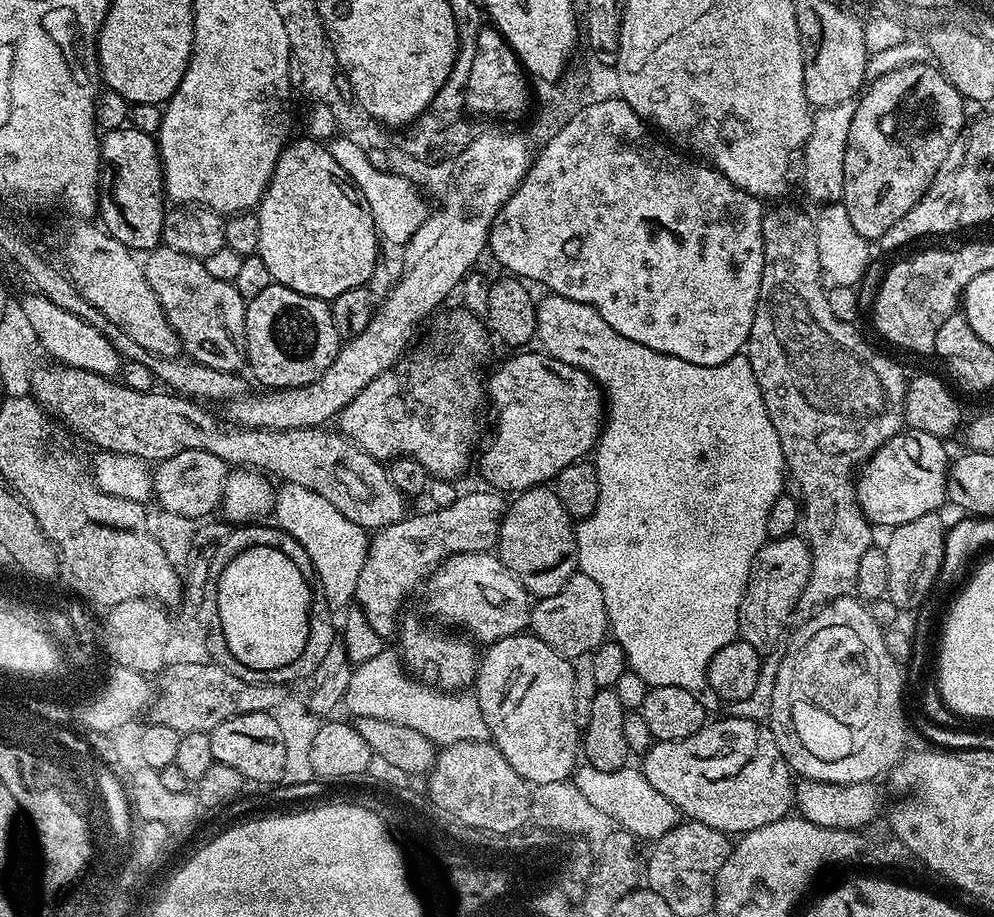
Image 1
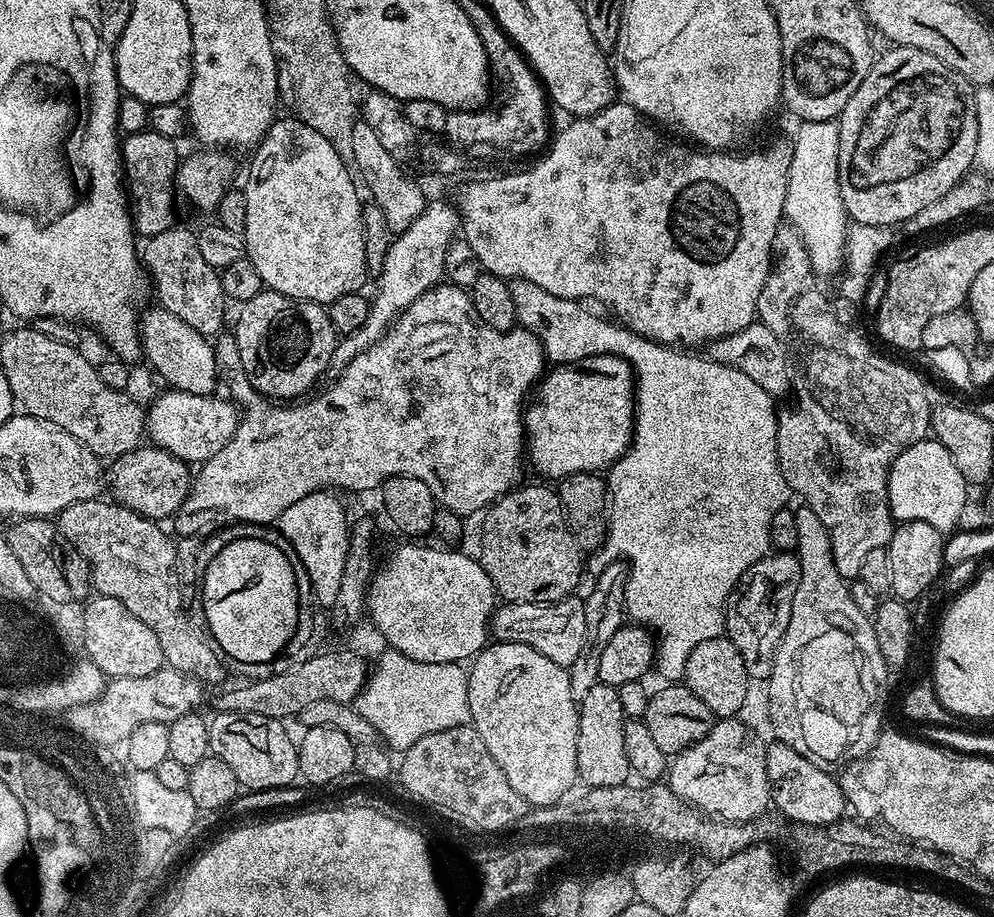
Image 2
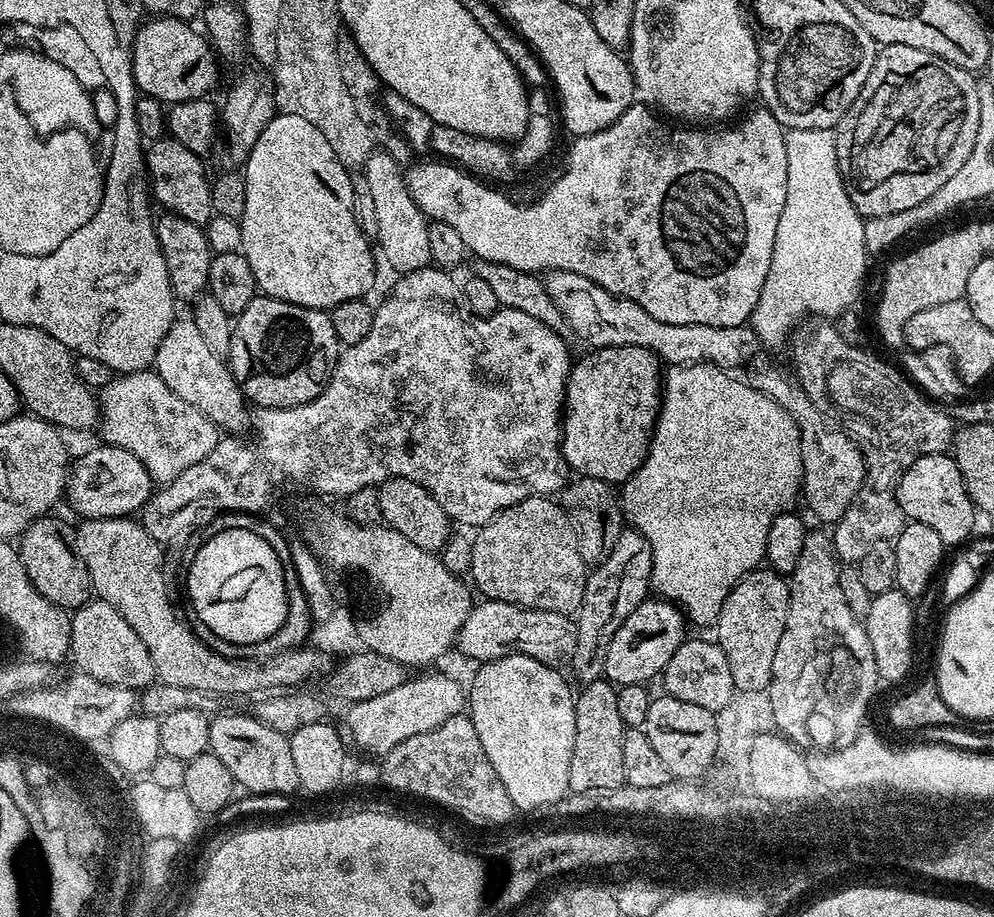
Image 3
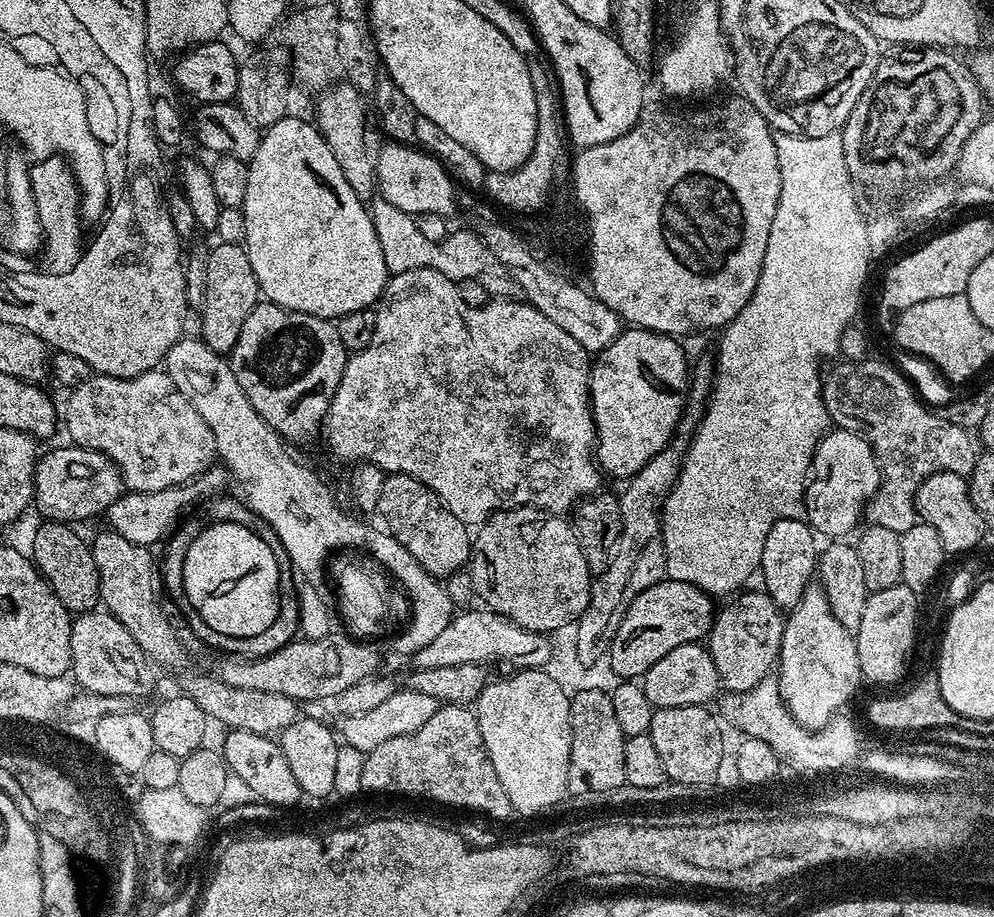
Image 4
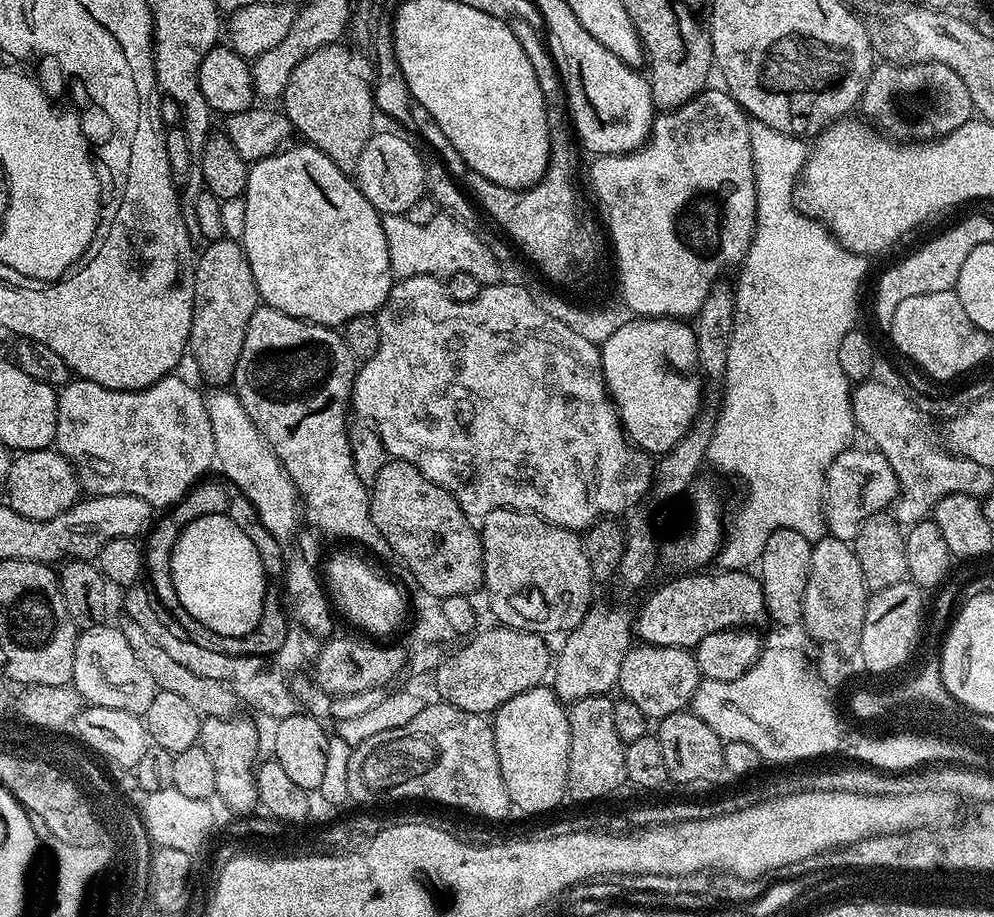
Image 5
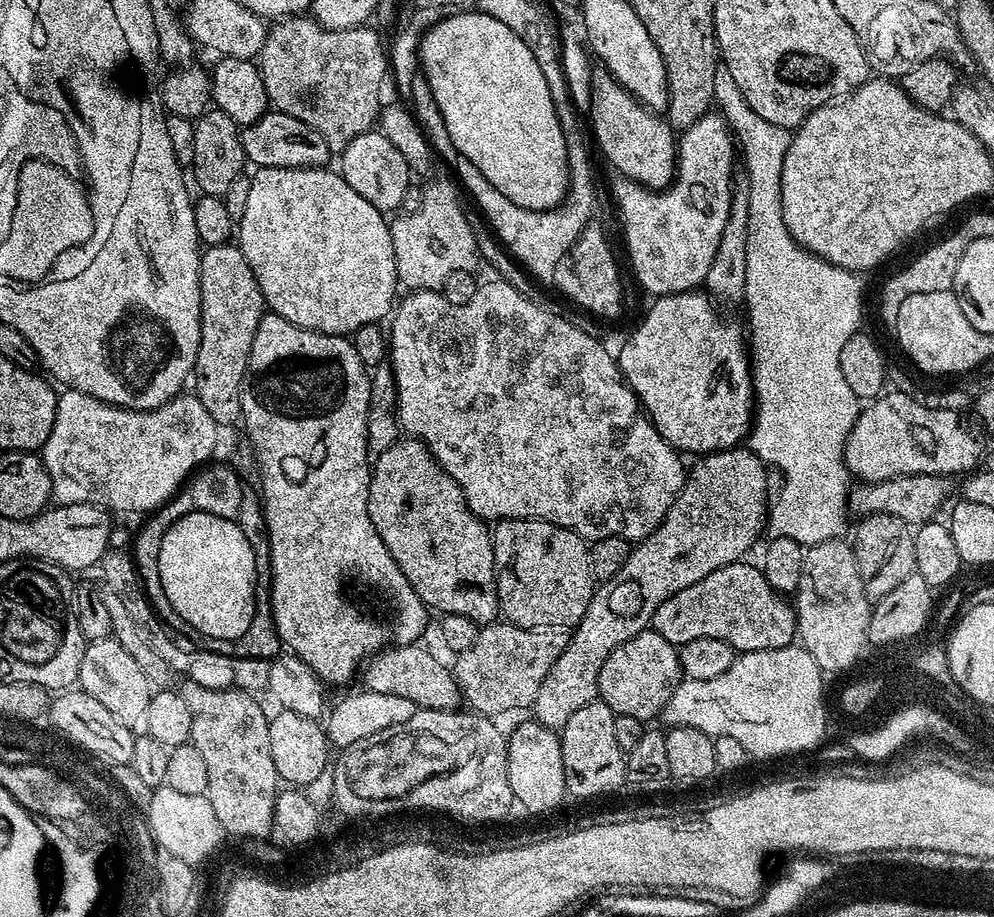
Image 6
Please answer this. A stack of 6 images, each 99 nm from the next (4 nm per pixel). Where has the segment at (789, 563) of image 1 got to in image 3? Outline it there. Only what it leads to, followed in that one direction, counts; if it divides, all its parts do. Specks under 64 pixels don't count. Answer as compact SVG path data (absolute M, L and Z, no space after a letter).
M761 566L755 572L745 574L722 602L722 610L714 625L714 639L722 654L726 654L730 675L738 692L765 690L772 680L774 654L778 651L782 630L786 630L789 587L789 581L783 575Z

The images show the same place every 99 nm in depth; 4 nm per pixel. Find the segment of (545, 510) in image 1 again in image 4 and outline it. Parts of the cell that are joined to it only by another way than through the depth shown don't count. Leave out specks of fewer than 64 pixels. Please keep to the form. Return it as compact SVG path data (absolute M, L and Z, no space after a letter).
M506 508L498 512L493 512L483 524L475 529L474 539L472 542L472 555L466 565L466 571L472 576L472 590L477 597L484 599L483 607L485 609L497 612L500 616L505 616L507 620L514 621L518 626L522 626L528 631L543 634L551 634L558 630L560 626L566 623L574 623L579 620L580 615L586 610L590 602L590 590L594 574L586 566L586 554L582 554L582 546L576 537L576 531L571 523L563 515L555 512L544 512L540 508Z

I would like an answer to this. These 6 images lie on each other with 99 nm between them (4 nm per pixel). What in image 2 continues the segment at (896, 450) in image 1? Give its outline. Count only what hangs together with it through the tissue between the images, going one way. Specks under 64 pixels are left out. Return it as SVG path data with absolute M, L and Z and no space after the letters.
M929 438L922 442L914 442L914 446L904 448L902 454L898 454L896 461L892 463L892 469L888 471L888 505L892 511L892 519L896 522L905 520L917 520L918 522L930 522L934 530L945 534L957 531L960 519L964 516L964 507L968 504L969 481L965 480L962 470L950 458L950 450L942 446L940 441Z

